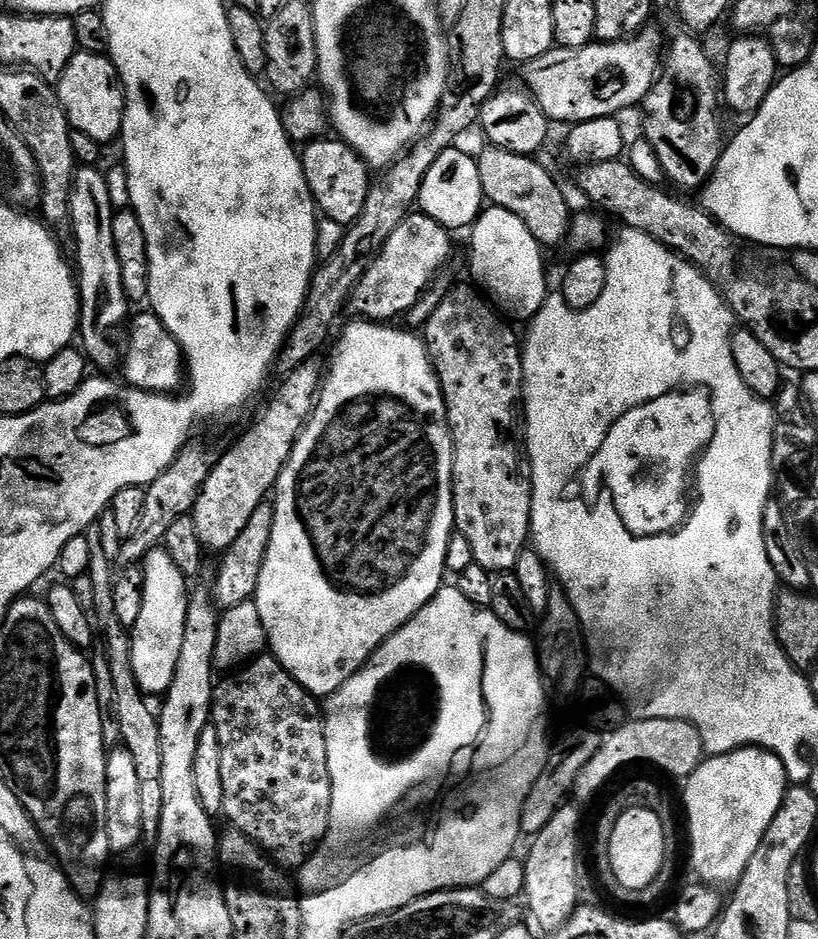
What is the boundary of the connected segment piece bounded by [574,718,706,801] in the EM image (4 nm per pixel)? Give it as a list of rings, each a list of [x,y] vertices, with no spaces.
[[[632,718],[621,724],[619,728],[611,729],[603,737],[598,754],[594,754],[594,758],[586,762],[582,774],[578,774],[574,796],[577,801],[590,799],[619,768],[624,768],[627,764],[636,764],[639,760],[645,760],[648,764],[657,764],[662,771],[669,772],[672,776],[687,778],[691,772],[698,770],[704,759],[706,753],[700,730],[693,724],[688,724],[685,720]]]

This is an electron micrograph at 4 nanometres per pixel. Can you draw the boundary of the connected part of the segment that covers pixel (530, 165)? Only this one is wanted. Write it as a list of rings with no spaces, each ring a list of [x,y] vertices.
[[[491,146],[485,149],[484,153],[479,153],[476,162],[485,201],[489,205],[510,210],[510,214],[518,214],[518,218],[526,222],[526,230],[533,240],[539,242],[541,249],[556,248],[560,243],[563,245],[572,229],[574,209],[568,205],[555,178],[539,164],[536,156],[523,156]]]

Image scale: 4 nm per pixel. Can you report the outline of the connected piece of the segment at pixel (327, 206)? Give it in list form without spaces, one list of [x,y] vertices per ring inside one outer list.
[[[317,138],[307,141],[300,152],[300,165],[306,174],[306,182],[310,186],[310,194],[317,209],[327,219],[351,226],[356,223],[356,219],[362,214],[362,208],[366,206],[374,176],[371,176],[373,173],[368,161],[354,151],[351,144],[342,138],[328,139]]]

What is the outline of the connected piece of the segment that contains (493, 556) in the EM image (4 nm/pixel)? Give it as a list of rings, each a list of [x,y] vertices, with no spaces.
[[[471,283],[468,284],[444,293],[438,310],[423,325],[422,339],[444,392],[447,422],[456,451],[452,471],[455,531],[470,541],[475,564],[487,572],[499,574],[515,569],[518,558],[529,547],[532,530],[534,464],[528,459],[526,447],[524,354],[521,337],[516,337],[515,330],[507,324],[509,321],[476,293]]]

